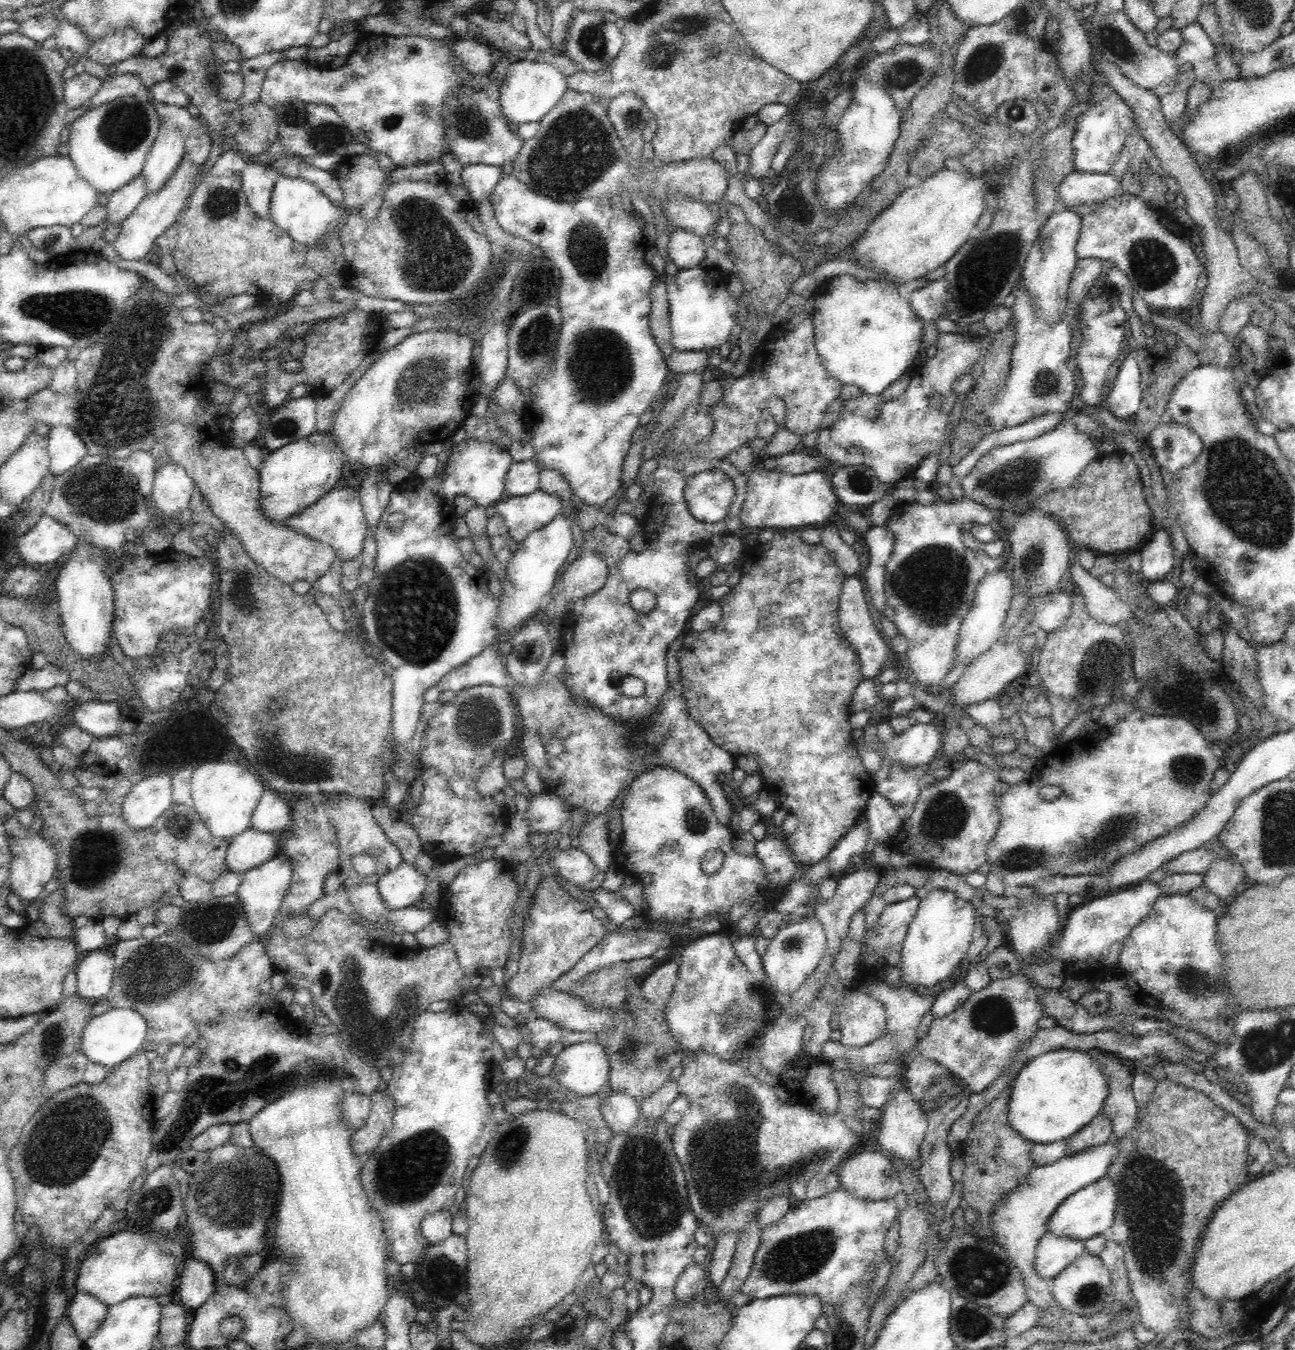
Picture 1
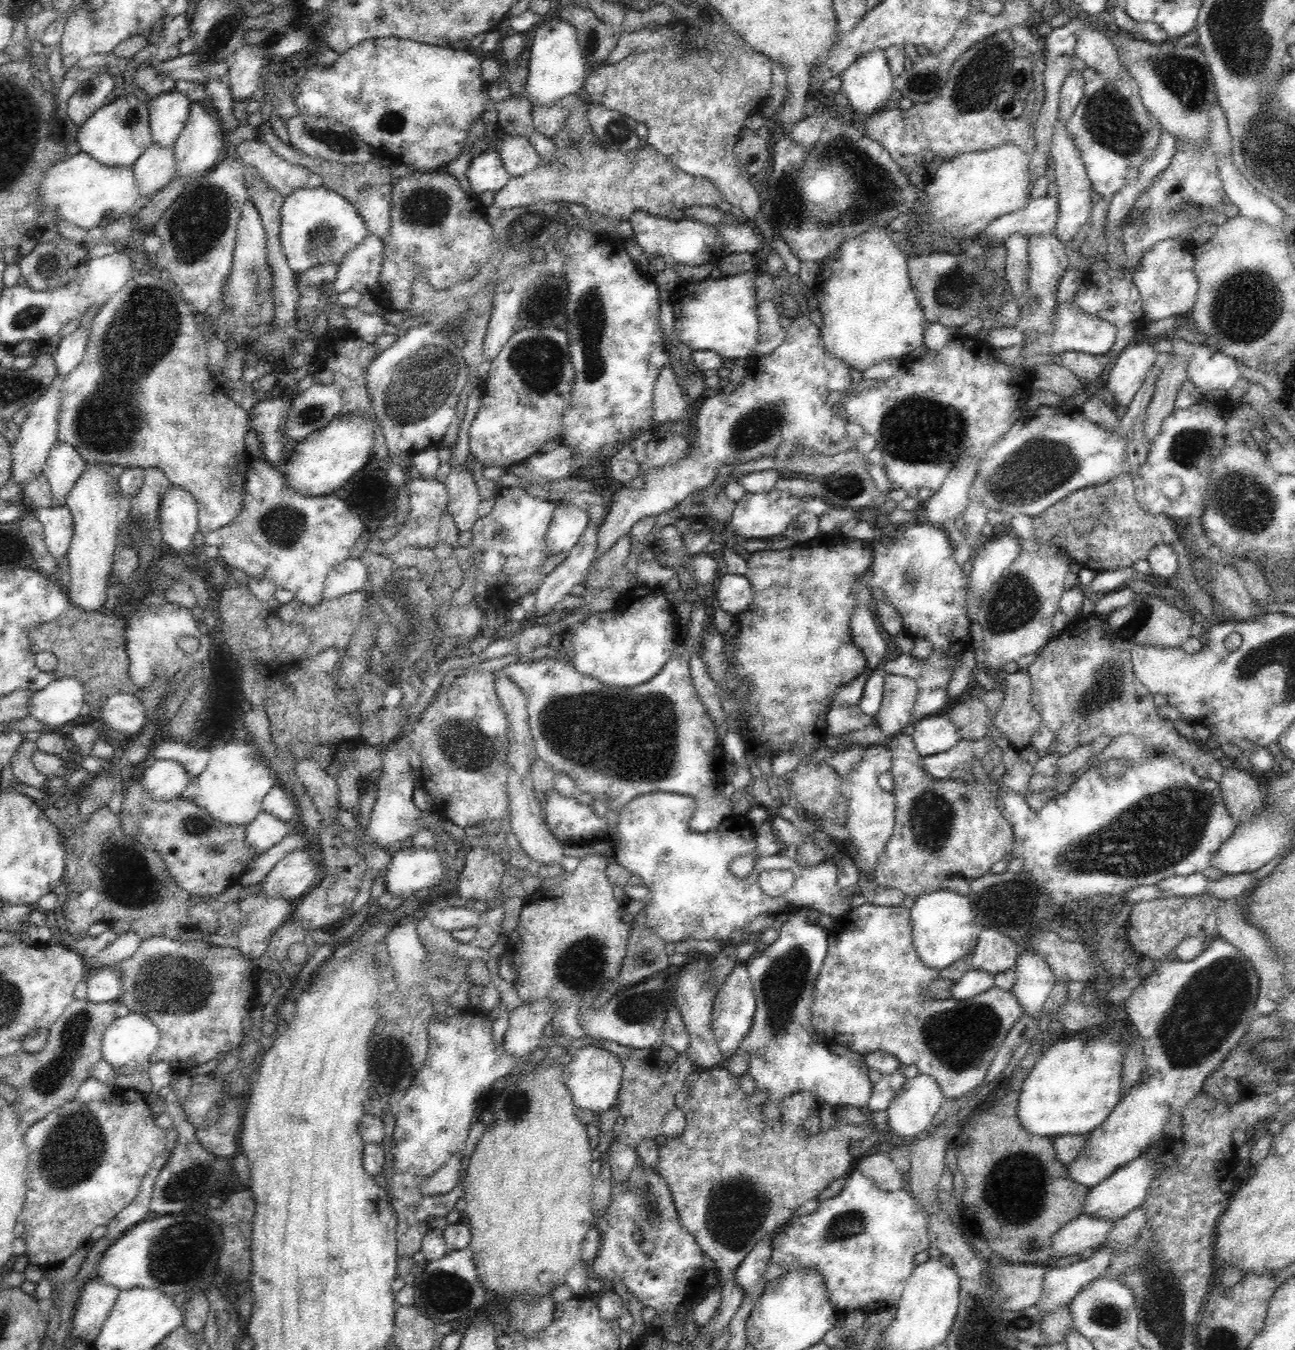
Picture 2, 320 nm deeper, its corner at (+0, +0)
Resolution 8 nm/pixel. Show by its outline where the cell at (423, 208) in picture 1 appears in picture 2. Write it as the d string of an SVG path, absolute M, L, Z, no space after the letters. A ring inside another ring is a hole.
M414 170L412 174L406 174L406 176L402 176L399 182L392 186L391 199L390 228L388 228L386 236L382 238L384 260L382 260L382 268L380 268L380 276L378 276L378 287L372 292L372 299L375 301L375 304L379 304L381 312L404 312L405 310L408 310L408 306L410 306L410 300L412 300L411 286L415 276L418 273L422 273L426 278L428 278L427 281L436 290L446 290L446 288L450 288L450 286L454 286L456 283L462 282L462 280L466 278L466 270L468 270L468 268L470 268L473 264L486 264L486 262L490 260L490 257L493 256L492 225L487 221L484 206L482 205L476 193L473 193L470 196L467 192L464 192L458 183L458 179L453 177L451 174L448 174L447 172L442 172L442 174L440 174L440 172L431 171L424 173Z

